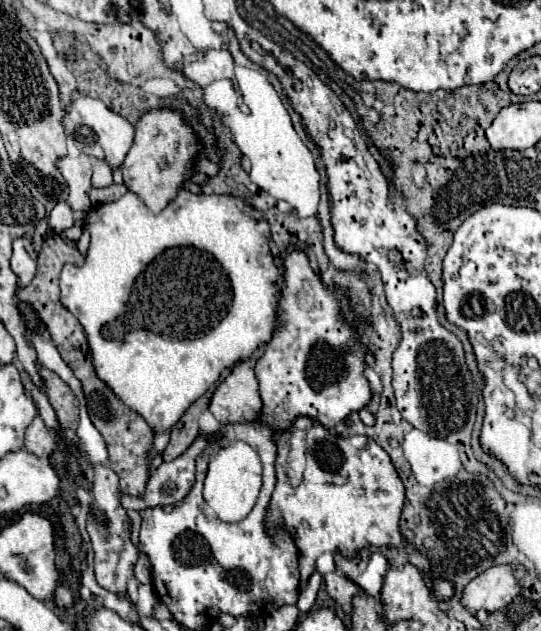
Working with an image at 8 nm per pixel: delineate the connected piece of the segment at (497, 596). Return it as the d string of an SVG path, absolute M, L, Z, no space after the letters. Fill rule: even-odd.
M494 566L476 576L462 592L462 606L478 614L480 610L494 612L494 610L504 610L514 596L518 596L520 586L518 580L514 578L514 572L510 566Z

